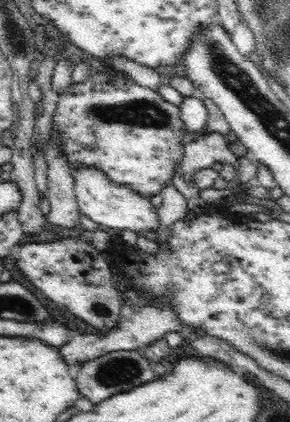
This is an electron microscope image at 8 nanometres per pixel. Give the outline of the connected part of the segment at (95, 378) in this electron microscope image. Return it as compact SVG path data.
M141 350L106 352L102 356L80 363L73 368L73 371L74 381L78 385L81 396L94 404L158 378L152 370L152 362L142 355Z

